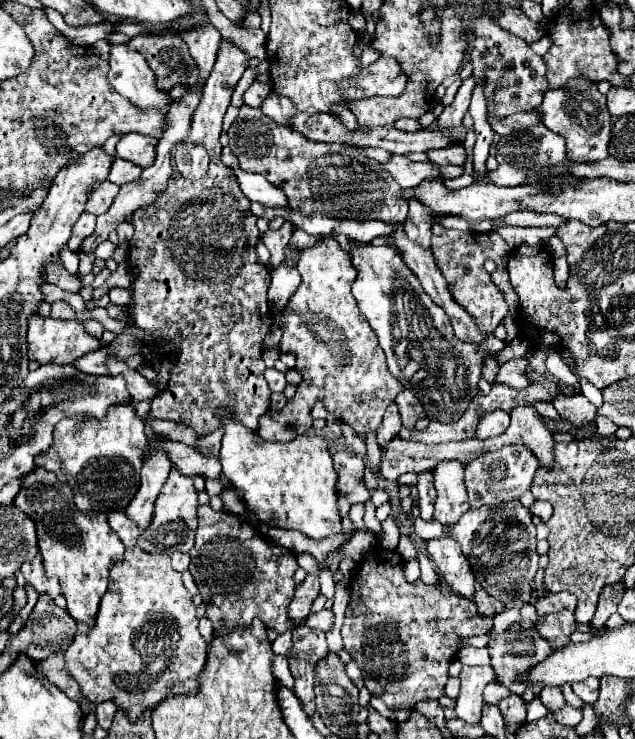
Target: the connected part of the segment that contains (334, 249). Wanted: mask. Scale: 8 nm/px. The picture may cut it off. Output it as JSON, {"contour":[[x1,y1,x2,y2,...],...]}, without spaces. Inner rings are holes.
{"contour":[[323,237,319,245,305,249,299,259,299,273,303,277,299,285,299,299,291,299,287,313,281,321,281,351,293,351,297,355,297,371,303,381,297,385,297,393,281,411,269,411,259,421,257,433,267,441,289,441,295,435,305,434,312,426,311,407,319,399,329,413,341,423,349,425,361,439,365,433,377,431,385,409,395,401,403,385,393,377,385,363,385,353,377,343,377,337,363,313,357,309,357,301,351,293,351,285,357,273,351,265,351,255,335,239],[295,423,295,431,287,431,287,425]]}

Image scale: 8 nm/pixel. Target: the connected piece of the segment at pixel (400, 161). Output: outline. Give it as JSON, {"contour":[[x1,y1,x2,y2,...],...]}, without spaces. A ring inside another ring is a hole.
{"contour":[[391,155,389,161,381,163,381,169,389,171,391,177,405,189,417,187,423,179,441,177,439,169,435,169,431,163,415,163,409,161,405,155]]}

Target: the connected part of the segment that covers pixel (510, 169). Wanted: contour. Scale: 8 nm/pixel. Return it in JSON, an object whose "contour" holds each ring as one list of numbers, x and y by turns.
{"contour":[[499,165,497,171,489,173,489,177,499,187,515,187,515,185,525,183,527,173,515,165]]}

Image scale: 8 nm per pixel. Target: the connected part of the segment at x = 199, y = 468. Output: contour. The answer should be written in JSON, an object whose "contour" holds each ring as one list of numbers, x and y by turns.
{"contour":[[147,431,147,437,153,439,153,445,159,445,159,449,163,449,169,459,175,461,177,467,181,467,181,473,195,477,195,475,205,475,207,479,217,479,221,473,221,463,218,457,205,457,199,451,195,451,193,447,179,443,179,441,171,441,163,435,157,435,151,431]]}

